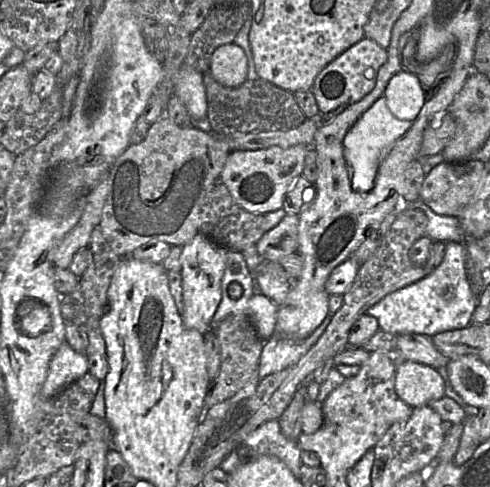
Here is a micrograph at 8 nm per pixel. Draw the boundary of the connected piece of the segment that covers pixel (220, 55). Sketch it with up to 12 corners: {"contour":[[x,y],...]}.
{"contour":[[235,43],[219,46],[209,73],[225,87],[243,84],[247,56]]}

